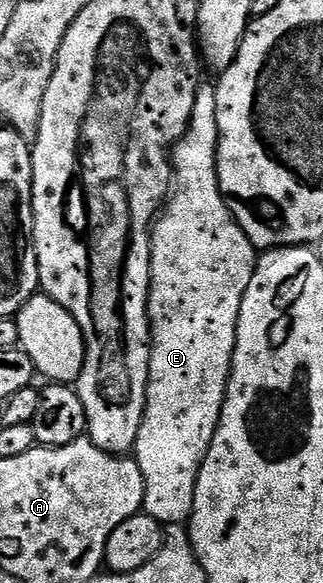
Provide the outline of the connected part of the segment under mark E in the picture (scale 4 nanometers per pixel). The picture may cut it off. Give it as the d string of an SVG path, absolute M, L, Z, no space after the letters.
M199 85L196 92L196 104L192 108L190 127L186 129L179 142L174 144L172 151L172 193L161 211L160 217L152 227L152 264L150 265L150 383L146 389L146 411L140 424L140 436L136 436L136 444L132 457L138 463L140 472L144 472L144 504L142 510L148 516L161 522L163 527L180 526L189 523L194 507L194 493L200 476L200 468L208 456L208 448L216 436L216 428L220 424L222 406L226 402L226 385L230 379L230 366L234 362L234 349L238 343L238 317L240 304L244 300L244 292L248 292L248 284L252 284L254 269L259 260L253 244L244 236L244 228L232 216L218 183L218 129L216 128L216 92L214 86Z

